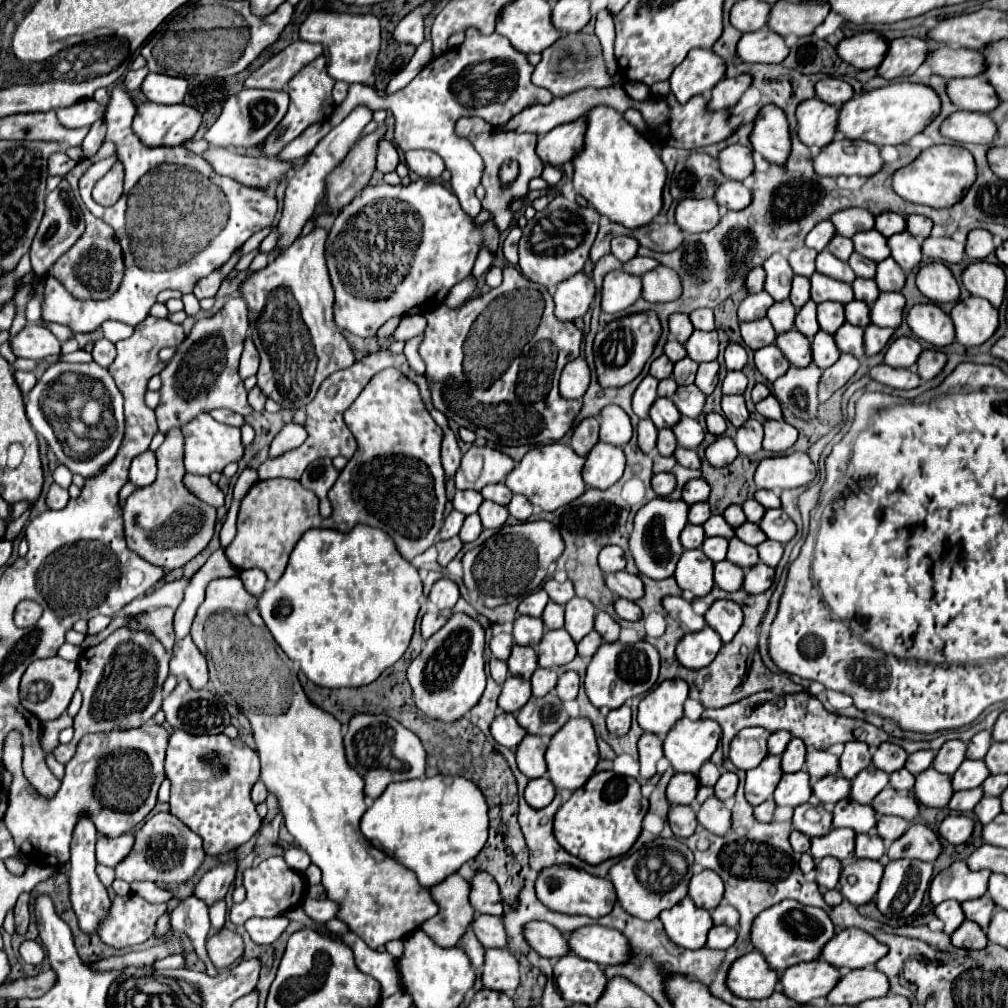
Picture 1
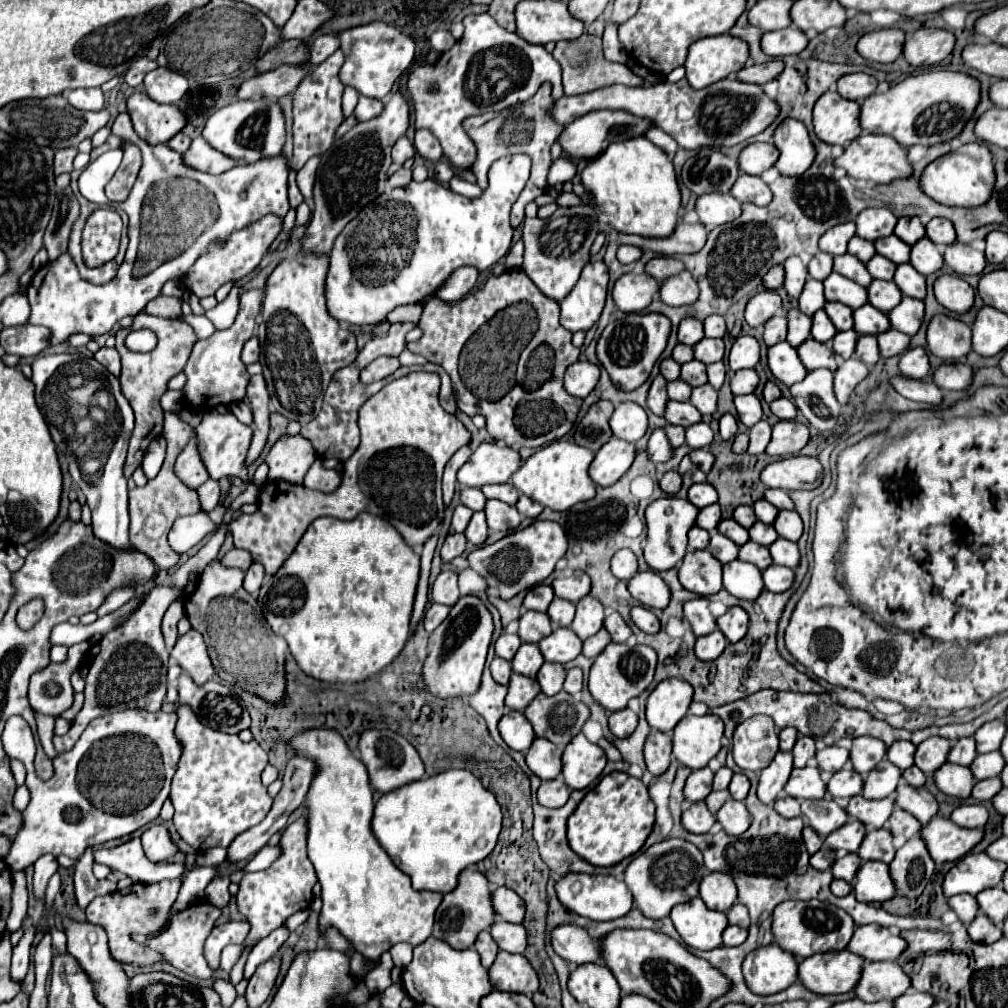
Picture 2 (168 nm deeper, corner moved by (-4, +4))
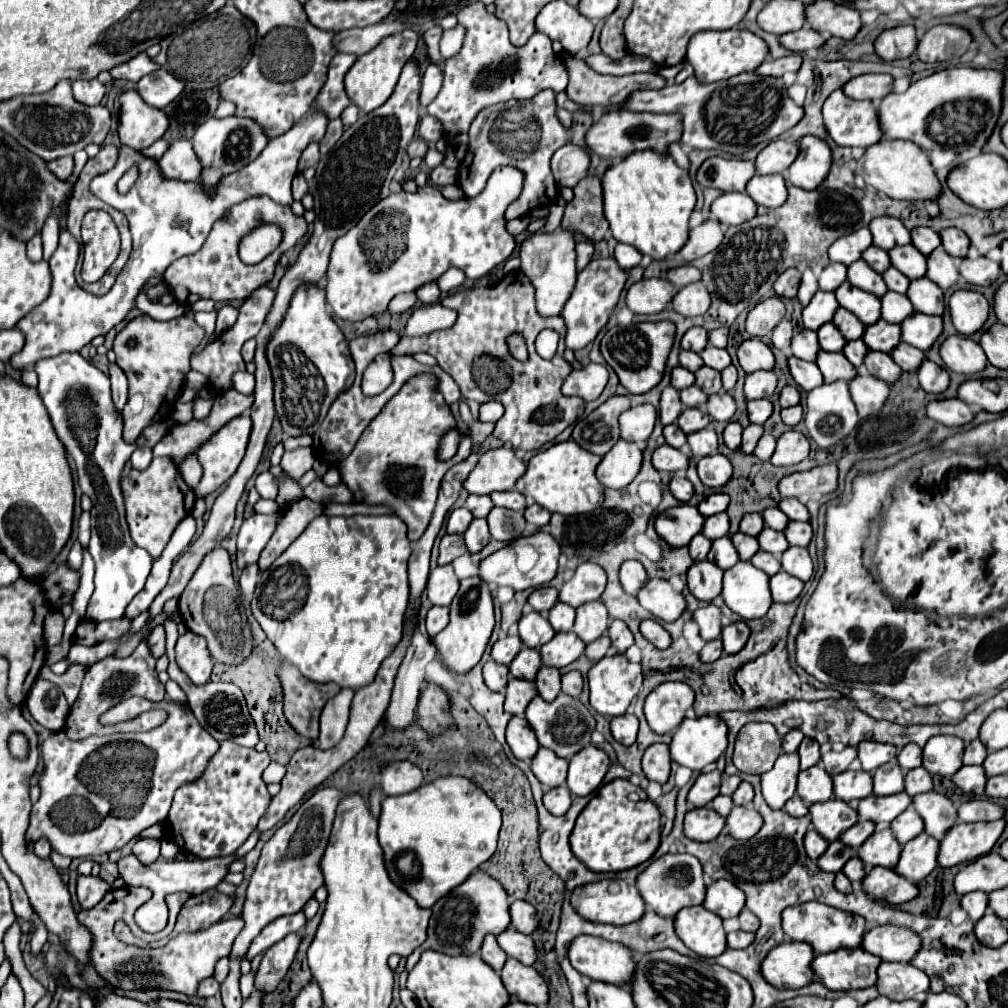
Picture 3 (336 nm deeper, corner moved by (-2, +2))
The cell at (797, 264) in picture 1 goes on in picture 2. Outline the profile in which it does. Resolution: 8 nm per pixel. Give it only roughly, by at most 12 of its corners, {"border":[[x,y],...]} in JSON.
{"border":[[818,252],[808,262],[808,274],[824,280],[832,272],[832,256]]}

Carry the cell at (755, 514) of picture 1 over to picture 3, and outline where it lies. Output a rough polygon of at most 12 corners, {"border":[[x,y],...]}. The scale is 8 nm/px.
{"border":[[768,508],[762,514],[768,528],[780,530],[790,522],[778,508]]}

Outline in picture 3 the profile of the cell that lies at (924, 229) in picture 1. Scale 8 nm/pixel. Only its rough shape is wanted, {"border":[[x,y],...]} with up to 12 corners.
{"border":[[942,230],[950,256],[966,258],[970,238],[962,230]]}

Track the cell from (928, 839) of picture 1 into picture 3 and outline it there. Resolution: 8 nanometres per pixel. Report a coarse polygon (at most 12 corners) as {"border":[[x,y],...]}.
{"border":[[1006,820],[956,824],[940,842],[942,868],[988,854]]}

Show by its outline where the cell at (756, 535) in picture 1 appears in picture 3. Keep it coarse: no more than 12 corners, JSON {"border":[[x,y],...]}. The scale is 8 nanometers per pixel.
{"border":[[764,528],[758,536],[762,550],[774,556],[790,546],[784,532]]}

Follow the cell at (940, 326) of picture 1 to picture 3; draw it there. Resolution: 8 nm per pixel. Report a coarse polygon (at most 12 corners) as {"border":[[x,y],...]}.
{"border":[[950,336],[940,356],[950,370],[978,374],[988,366],[982,346]]}

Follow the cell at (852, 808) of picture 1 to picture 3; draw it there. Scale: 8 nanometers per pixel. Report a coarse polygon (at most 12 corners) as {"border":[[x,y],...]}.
{"border":[[906,792],[870,794],[858,806],[864,820],[892,822],[910,806]]}

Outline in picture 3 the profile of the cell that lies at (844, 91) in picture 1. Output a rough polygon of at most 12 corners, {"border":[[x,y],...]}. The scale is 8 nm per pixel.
{"border":[[862,74],[842,90],[854,100],[880,104],[892,92],[890,74]]}

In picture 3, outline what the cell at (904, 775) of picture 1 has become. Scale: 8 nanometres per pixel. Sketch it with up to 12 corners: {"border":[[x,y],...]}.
{"border":[[926,768],[906,774],[906,792],[910,796],[930,792],[932,776]]}

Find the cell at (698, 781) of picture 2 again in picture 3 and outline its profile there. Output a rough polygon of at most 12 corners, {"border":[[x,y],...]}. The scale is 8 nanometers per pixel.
{"border":[[718,770],[700,774],[688,804],[708,806],[720,794]]}

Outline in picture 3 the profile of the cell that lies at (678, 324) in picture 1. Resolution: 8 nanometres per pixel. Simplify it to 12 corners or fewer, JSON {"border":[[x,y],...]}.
{"border":[[700,326],[690,328],[682,338],[682,348],[702,352],[708,332]]}

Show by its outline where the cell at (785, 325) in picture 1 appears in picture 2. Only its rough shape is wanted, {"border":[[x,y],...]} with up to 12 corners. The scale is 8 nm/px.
{"border":[[790,308],[788,338],[796,348],[810,336],[812,320]]}

